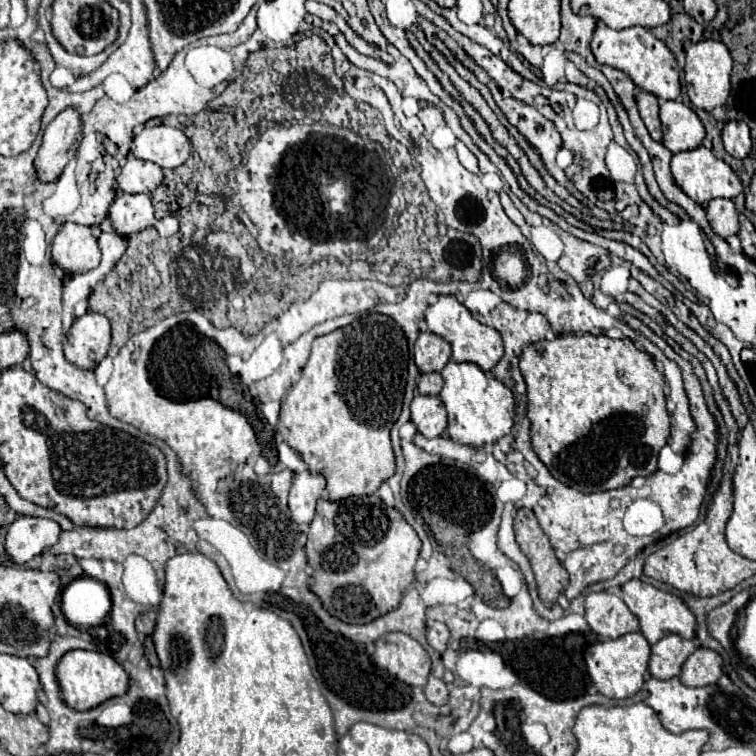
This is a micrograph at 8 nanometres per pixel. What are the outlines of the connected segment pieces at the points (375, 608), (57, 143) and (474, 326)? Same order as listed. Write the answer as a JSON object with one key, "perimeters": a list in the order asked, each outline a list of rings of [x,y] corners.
{"perimeters":[[[[376,494],[352,496],[340,502],[320,498],[306,542],[308,564],[314,568],[314,582],[310,588],[322,598],[324,608],[342,622],[370,622],[372,618],[378,618],[380,614],[386,614],[400,604],[404,590],[414,582],[414,566],[420,554],[420,546],[422,542],[406,518],[396,508],[386,506]]],[[[76,108],[62,110],[44,130],[44,140],[36,158],[36,170],[44,182],[62,174],[66,164],[74,158],[84,138],[82,116]]],[[[452,294],[438,296],[436,304],[428,306],[426,322],[428,322],[430,332],[446,338],[452,344],[452,360],[456,362],[476,362],[484,372],[488,372],[500,362],[504,354],[504,342],[502,342],[500,332],[496,328],[490,328],[478,322],[476,316]]]]}

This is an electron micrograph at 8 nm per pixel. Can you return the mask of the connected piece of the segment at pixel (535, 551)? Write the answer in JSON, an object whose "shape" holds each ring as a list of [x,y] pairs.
{"shape":[[[520,508],[514,518],[514,532],[516,540],[522,548],[522,552],[528,556],[536,584],[538,594],[546,606],[552,606],[560,592],[568,586],[568,572],[562,566],[562,562],[554,554],[554,546],[550,544],[548,536],[538,524],[536,514],[530,508]]]}

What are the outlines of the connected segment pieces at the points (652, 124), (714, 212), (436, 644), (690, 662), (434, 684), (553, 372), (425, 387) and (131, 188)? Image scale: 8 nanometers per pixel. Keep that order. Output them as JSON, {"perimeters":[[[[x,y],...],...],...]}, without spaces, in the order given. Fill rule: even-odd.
{"perimeters":[[[[640,90],[636,94],[636,102],[638,102],[640,116],[642,116],[650,136],[660,142],[662,140],[662,124],[660,124],[660,116],[658,116],[658,98],[646,90]]],[[[714,198],[706,206],[708,222],[714,228],[714,232],[722,238],[728,238],[732,234],[738,234],[740,230],[740,220],[738,220],[738,210],[732,200],[726,198]]],[[[434,622],[434,624],[428,628],[428,644],[430,644],[438,654],[442,654],[442,652],[446,650],[448,640],[450,640],[450,630],[446,628],[446,624]]],[[[698,648],[682,666],[680,680],[686,686],[708,686],[716,684],[724,674],[722,656],[710,648]]],[[[430,674],[428,684],[424,686],[424,692],[426,692],[426,698],[436,706],[442,706],[448,702],[448,688],[446,688],[442,678],[436,678]]],[[[562,334],[556,336],[554,340],[540,340],[524,348],[520,356],[520,370],[524,374],[526,386],[528,386],[528,418],[532,422],[530,426],[530,438],[532,438],[532,448],[538,454],[538,458],[548,466],[554,478],[564,482],[566,486],[572,486],[576,490],[584,492],[596,492],[596,490],[612,490],[612,488],[622,488],[628,486],[632,478],[636,476],[650,476],[656,470],[656,460],[658,452],[666,446],[668,436],[670,436],[670,414],[666,410],[666,396],[664,396],[664,374],[658,372],[652,356],[648,352],[642,352],[634,346],[630,338],[620,338],[614,340],[606,334],[592,336],[592,334]]],[[[428,372],[428,374],[422,374],[420,376],[420,382],[418,382],[418,392],[420,394],[438,394],[444,386],[444,378],[440,372]]],[[[128,156],[128,162],[122,166],[118,174],[118,188],[130,194],[138,192],[152,192],[164,180],[164,172],[158,164],[140,160],[136,156]]]]}

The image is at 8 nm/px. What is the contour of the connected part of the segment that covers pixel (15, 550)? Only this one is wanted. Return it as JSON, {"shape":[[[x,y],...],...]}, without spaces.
{"shape":[[[20,516],[6,534],[6,552],[14,564],[26,564],[32,556],[52,548],[60,538],[60,524],[50,518]]]}

